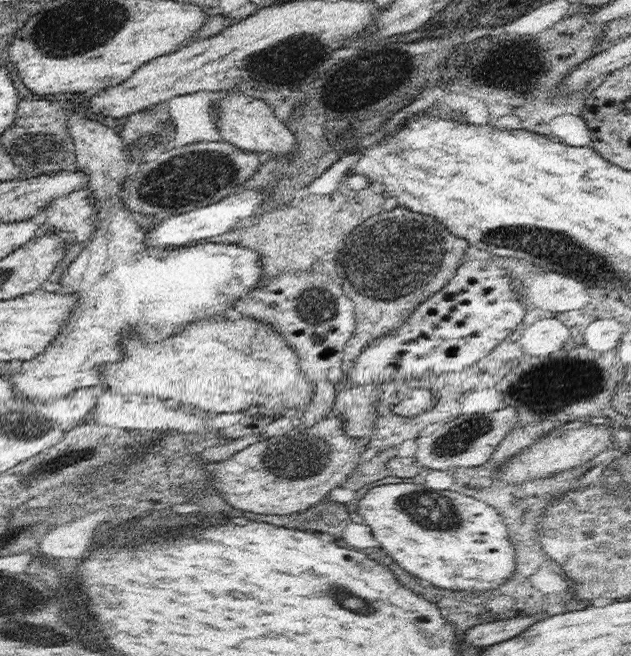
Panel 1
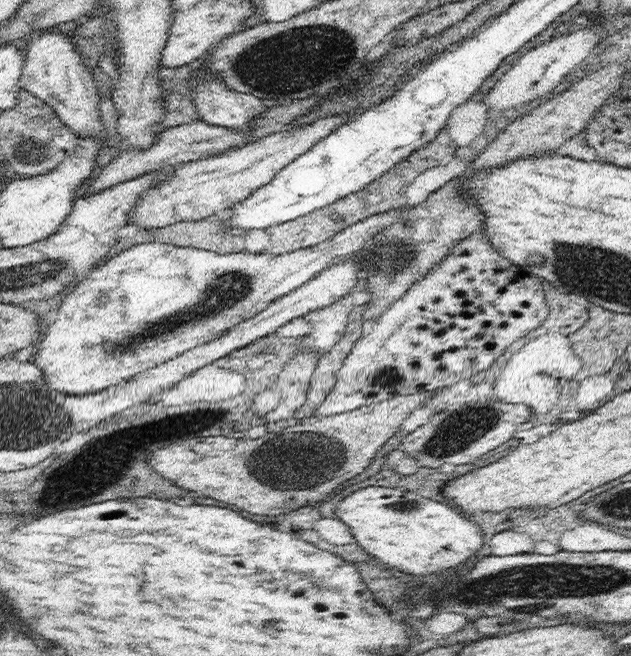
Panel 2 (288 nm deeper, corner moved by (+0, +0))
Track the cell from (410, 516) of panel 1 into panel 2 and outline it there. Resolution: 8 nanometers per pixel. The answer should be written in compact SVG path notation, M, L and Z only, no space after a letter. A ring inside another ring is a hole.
M367 486L361 490L355 490L345 500L341 500L335 508L335 514L341 522L345 522L351 528L351 534L355 538L355 544L359 544L371 558L385 564L385 568L395 568L407 574L423 576L429 580L435 580L435 574L443 574L445 570L455 570L467 562L467 558L473 560L473 556L479 556L477 550L483 546L483 532L475 520L463 514L459 506L445 504L433 498L419 496L405 488L383 488L383 486Z

